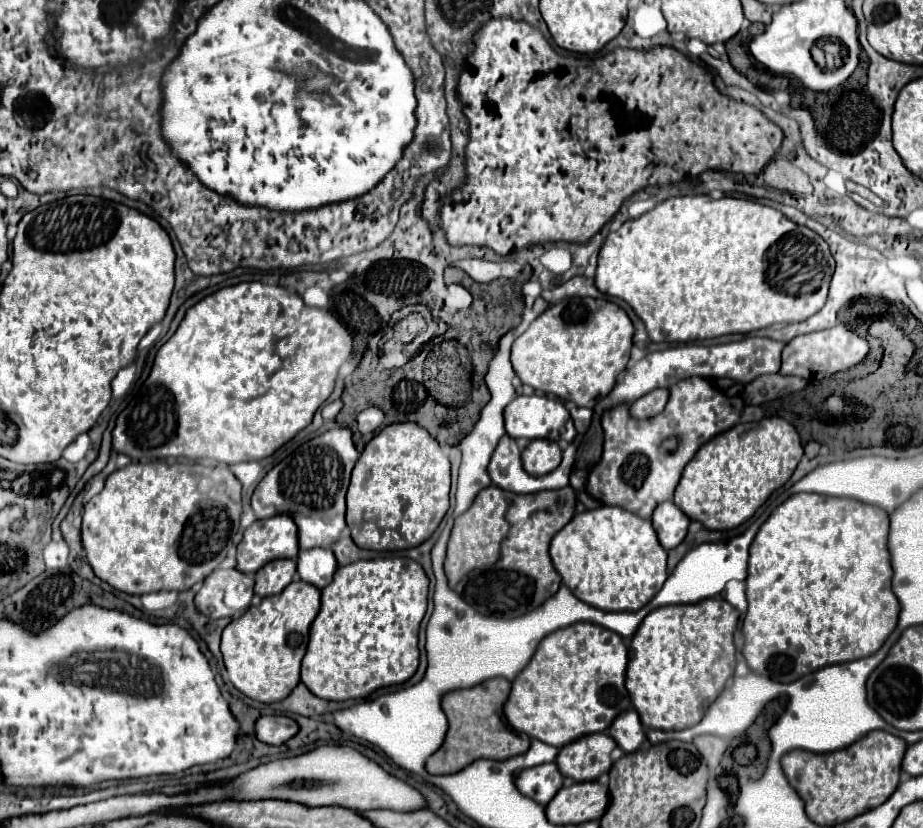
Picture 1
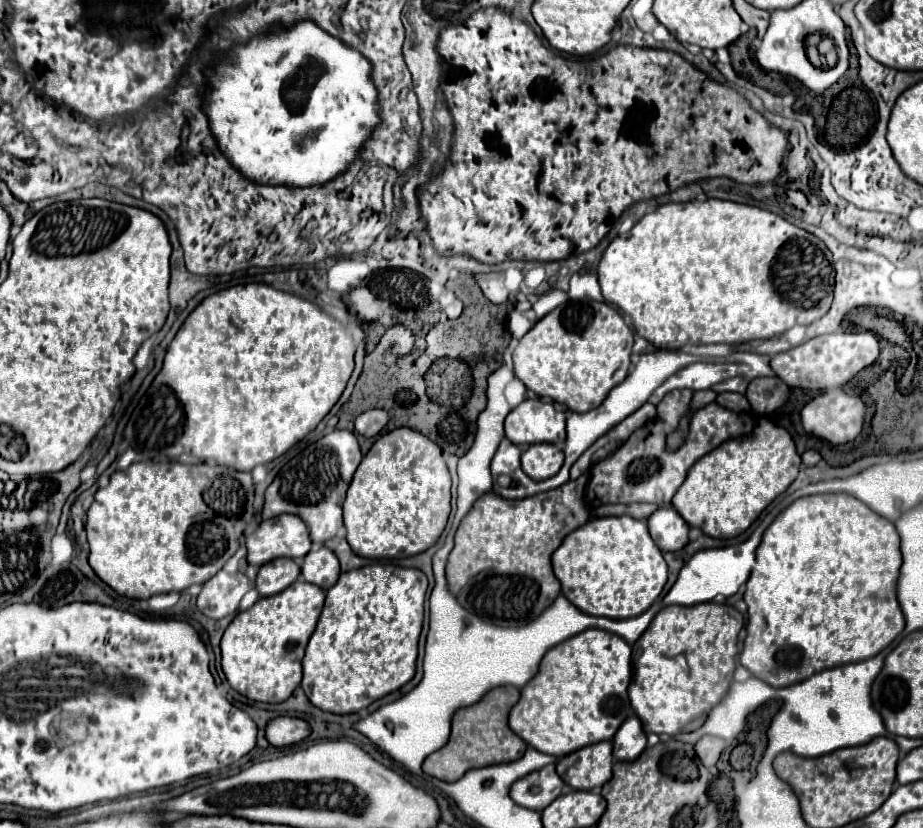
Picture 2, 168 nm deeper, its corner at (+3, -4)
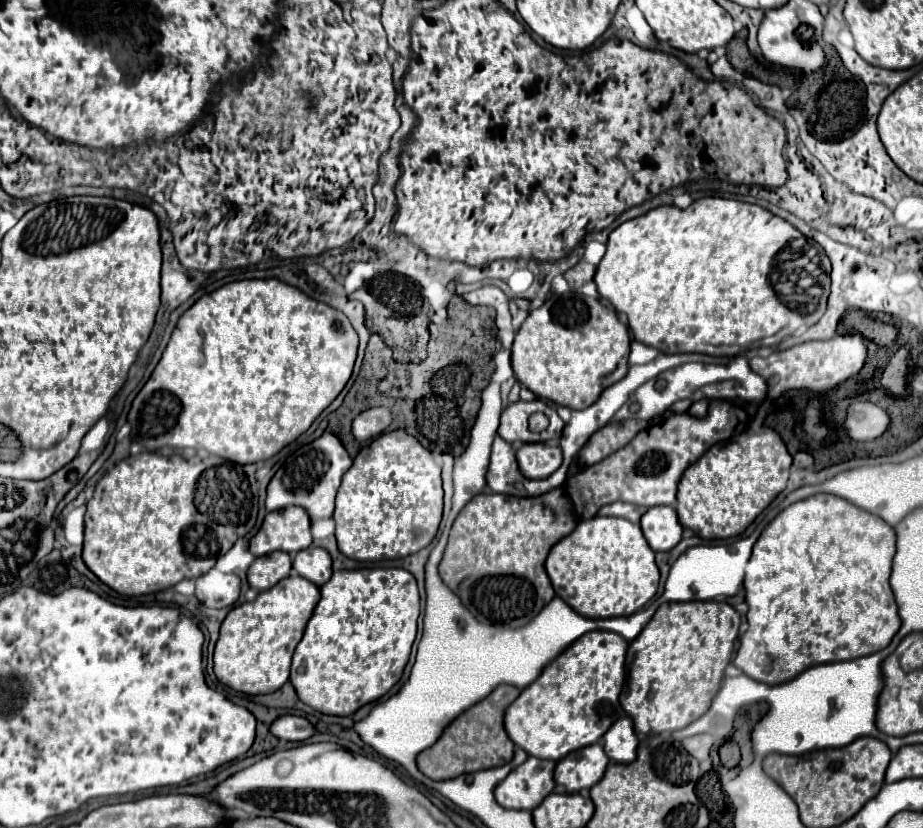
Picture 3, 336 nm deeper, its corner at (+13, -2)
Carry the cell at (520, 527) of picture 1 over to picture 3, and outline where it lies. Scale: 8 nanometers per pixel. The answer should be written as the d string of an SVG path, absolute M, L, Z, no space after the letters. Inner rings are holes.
M562 487L538 497L480 493L466 503L452 525L440 577L478 621L522 627L554 599L544 561L552 545L572 533L576 523L572 501Z

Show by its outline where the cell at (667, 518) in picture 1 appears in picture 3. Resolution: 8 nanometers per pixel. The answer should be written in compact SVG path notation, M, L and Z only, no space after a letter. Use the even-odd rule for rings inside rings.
M652 507L642 515L642 533L652 551L670 551L682 537L682 525L674 507Z

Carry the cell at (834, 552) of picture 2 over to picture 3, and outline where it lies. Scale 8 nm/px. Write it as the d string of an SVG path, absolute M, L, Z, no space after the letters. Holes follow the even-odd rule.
M816 493L814 497L808 497L808 499L802 499L798 503L788 505L784 511L780 511L766 525L766 529L762 531L762 535L758 537L758 541L752 549L752 557L748 561L746 577L744 577L746 603L748 603L748 613L746 613L748 631L740 639L740 649L734 657L734 665L756 681L762 681L762 683L768 683L768 685L778 685L778 683L786 683L786 681L794 679L796 675L800 675L808 667L814 667L814 665L820 665L820 663L834 663L834 661L848 661L848 659L856 659L856 657L866 657L870 653L884 649L892 641L896 631L900 629L900 617L898 617L894 593L892 593L890 583L888 583L894 553L896 553L894 529L886 521L882 521L880 517L852 505L850 501L846 501L842 497L834 497L830 493Z

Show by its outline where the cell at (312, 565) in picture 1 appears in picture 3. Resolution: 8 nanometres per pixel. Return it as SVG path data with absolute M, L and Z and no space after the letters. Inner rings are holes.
M308 547L304 551L298 551L292 567L300 577L312 581L318 587L322 587L332 577L330 553L320 547Z

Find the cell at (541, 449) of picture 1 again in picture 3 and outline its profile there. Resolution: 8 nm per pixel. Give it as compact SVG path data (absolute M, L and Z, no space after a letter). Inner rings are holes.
M526 443L516 453L516 459L524 477L544 479L562 463L562 451L560 447L548 447L544 443Z

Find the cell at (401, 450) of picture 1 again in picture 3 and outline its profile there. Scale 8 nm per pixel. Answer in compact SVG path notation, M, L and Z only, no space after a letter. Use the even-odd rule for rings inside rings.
M404 429L382 433L370 445L360 449L352 467L344 473L334 511L338 549L346 557L358 561L378 561L382 557L400 559L424 549L438 531L442 519L442 495L440 465L432 459L432 453Z

